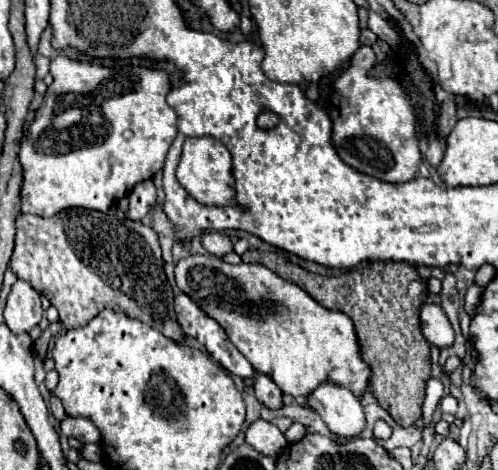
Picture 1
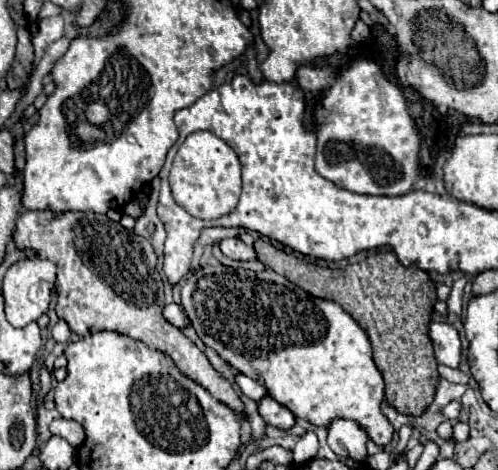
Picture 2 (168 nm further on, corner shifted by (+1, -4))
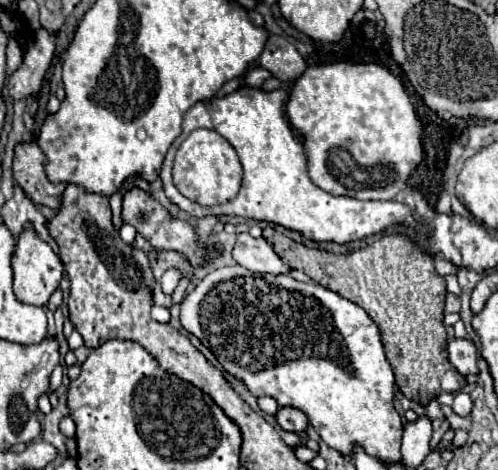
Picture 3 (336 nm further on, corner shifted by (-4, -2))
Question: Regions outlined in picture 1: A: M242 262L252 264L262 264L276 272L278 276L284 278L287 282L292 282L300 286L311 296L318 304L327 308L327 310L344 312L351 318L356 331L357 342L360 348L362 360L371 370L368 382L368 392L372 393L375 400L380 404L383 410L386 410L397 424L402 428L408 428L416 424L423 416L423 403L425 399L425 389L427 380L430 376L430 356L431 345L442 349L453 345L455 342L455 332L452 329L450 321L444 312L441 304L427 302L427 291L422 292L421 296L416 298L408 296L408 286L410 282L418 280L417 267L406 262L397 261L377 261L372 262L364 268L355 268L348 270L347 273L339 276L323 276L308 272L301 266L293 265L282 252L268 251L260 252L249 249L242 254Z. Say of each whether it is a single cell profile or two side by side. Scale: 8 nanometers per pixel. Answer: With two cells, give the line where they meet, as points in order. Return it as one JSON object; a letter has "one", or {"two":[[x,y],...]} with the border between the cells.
{"A":{"two":[[425,301],[418,310],[419,325],[421,334],[431,344]]}}

